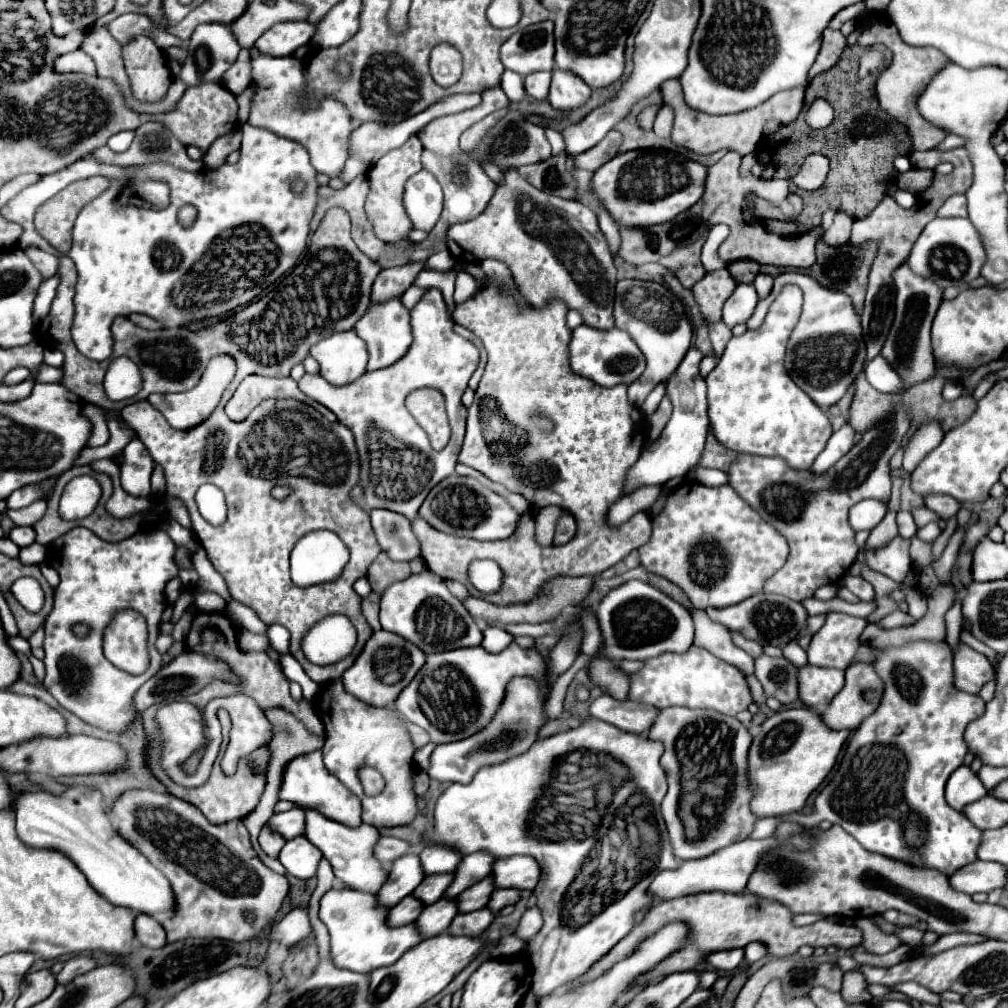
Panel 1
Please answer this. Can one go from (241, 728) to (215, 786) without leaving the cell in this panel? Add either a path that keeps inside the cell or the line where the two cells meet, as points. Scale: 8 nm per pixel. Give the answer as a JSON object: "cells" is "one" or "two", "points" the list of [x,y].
{"cells":"two","points":[[222,767],[226,775],[233,775],[241,758],[249,755],[258,747],[269,744]]}

